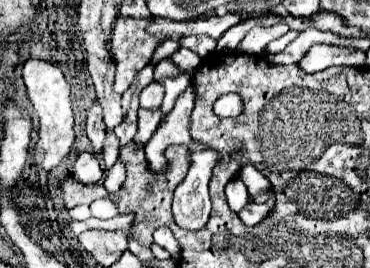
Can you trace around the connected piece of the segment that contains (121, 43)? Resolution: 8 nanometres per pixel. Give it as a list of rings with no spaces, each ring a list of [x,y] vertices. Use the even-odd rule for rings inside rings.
[[[118,17],[112,37],[112,57],[116,61],[114,91],[124,93],[134,75],[152,59],[152,53],[160,45],[160,37],[148,33],[148,21]]]

